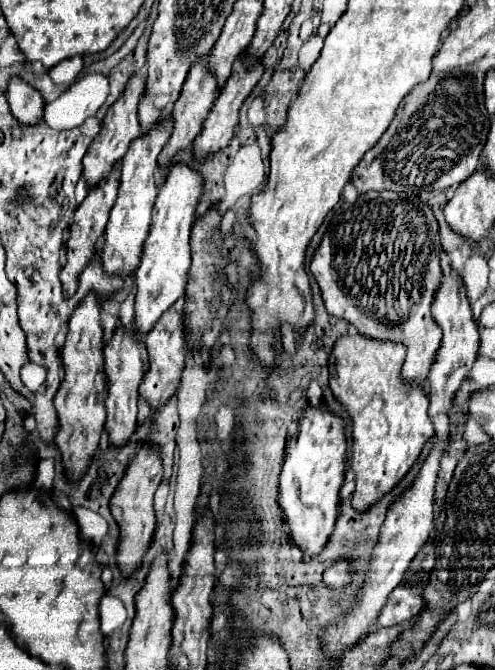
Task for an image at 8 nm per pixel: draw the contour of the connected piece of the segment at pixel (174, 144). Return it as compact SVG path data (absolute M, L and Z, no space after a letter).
M200 55L196 59L196 63L192 63L192 69L188 71L188 77L184 81L184 87L182 87L182 93L174 105L174 111L172 111L172 117L174 117L174 131L168 139L168 143L164 145L160 157L158 157L158 163L162 167L162 171L166 173L168 169L168 163L172 159L172 155L178 151L178 149L184 149L188 145L192 145L194 137L200 133L202 129L202 121L206 119L212 103L216 101L218 97L218 83L216 83L216 75L210 73L210 57L208 55Z

